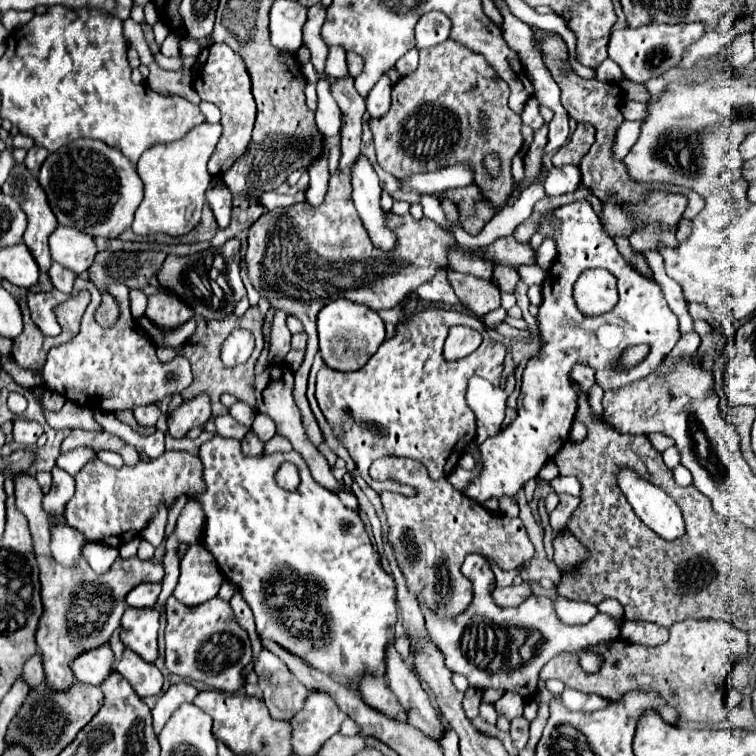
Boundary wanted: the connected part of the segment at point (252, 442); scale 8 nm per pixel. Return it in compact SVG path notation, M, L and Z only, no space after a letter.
M248 432L248 438L242 440L242 452L246 456L260 456L262 450L264 450L264 444L256 438L254 432Z

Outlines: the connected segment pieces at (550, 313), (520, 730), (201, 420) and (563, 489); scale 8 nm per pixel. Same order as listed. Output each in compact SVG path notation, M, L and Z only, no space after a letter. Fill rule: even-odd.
M588 200L564 204L550 214L560 220L560 228L554 230L546 220L540 222L540 232L554 238L558 246L556 260L542 284L542 304L536 316L542 348L538 356L530 358L524 368L522 390L516 406L518 416L508 430L498 432L494 438L488 438L478 446L482 454L482 470L462 492L476 502L500 496L516 496L524 482L536 478L540 468L556 456L556 452L564 446L564 440L568 442L570 426L576 414L576 392L572 390L570 382L574 364L596 366L596 382L602 386L602 390L616 390L652 374L680 338L678 318L670 310L660 286L642 276L622 258L614 240L604 232ZM588 268L606 268L618 280L620 302L610 312L600 316L584 316L576 308L572 294L574 282ZM638 342L650 344L648 358L628 372L614 370L612 362L618 358L618 354Z
M518 716L510 722L510 736L514 740L514 746L516 748L524 748L526 742L528 742L528 728L530 728L530 722L524 718L524 716Z
M202 392L196 398L182 402L174 412L168 414L168 434L172 438L184 438L194 426L206 424L210 416L210 396Z
M558 476L550 482L550 486L554 488L554 492L558 494L570 494L573 496L579 496L581 485L574 476Z

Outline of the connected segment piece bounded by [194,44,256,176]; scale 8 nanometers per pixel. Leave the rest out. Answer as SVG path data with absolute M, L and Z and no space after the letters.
M212 44L208 46L196 66L198 74L194 74L194 88L200 94L202 100L212 102L220 108L222 112L222 138L214 150L214 154L208 160L208 172L214 176L222 176L224 170L228 170L228 166L232 166L232 162L244 154L250 136L252 136L252 126L254 126L254 118L256 118L256 104L252 98L252 90L250 90L250 78L246 72L246 66L242 62L242 58L238 54L232 52L230 46L224 44Z

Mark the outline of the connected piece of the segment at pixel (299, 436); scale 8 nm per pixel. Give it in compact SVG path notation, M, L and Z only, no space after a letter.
M268 364L266 370L254 378L256 410L262 412L262 414L268 414L268 416L274 420L274 424L276 424L276 428L278 428L278 434L284 436L284 438L288 438L290 444L292 444L292 448L294 448L298 454L304 454L304 460L310 462L310 472L312 472L312 476L316 478L316 482L318 482L320 486L324 486L324 488L330 490L330 492L350 492L350 494L354 494L352 490L348 490L346 486L342 486L342 484L334 478L332 468L330 468L330 464L326 462L326 458L324 458L324 456L320 454L320 450L308 440L308 436L306 436L306 432L304 432L304 426L302 426L302 414L300 414L300 408L298 408L296 402L294 402L292 390L294 390L294 374L292 374L292 370L290 370L288 366L284 366L284 364Z

